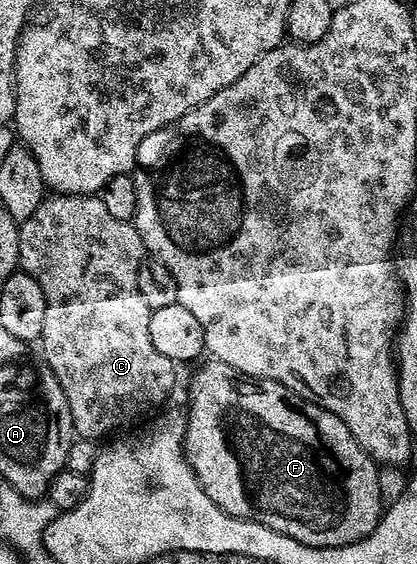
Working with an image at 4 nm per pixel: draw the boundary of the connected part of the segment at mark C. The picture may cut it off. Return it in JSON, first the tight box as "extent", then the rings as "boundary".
{"extent":[19,194,177,441],"boundary":[[[48,194],[38,210],[22,221],[19,230],[20,268],[42,286],[46,298],[46,318],[42,321],[38,347],[44,351],[43,363],[58,378],[66,394],[75,435],[99,441],[100,436],[111,437],[115,428],[159,409],[176,384],[177,365],[166,354],[158,354],[150,338],[153,308],[146,306],[138,291],[138,266],[146,253],[135,223],[113,218],[99,195]]]}

